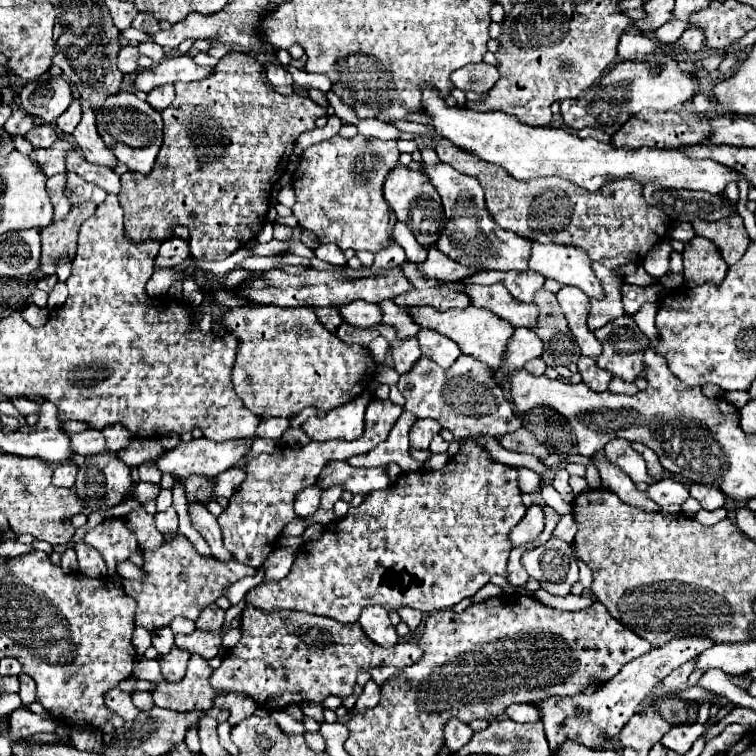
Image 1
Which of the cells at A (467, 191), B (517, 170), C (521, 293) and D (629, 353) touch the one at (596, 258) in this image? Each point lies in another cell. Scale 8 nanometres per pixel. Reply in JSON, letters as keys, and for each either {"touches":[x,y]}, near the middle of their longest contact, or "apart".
{"A":{"touches":[485,201]},"B":{"touches":[536,177]},"C":"apart","D":{"touches":[609,322]}}

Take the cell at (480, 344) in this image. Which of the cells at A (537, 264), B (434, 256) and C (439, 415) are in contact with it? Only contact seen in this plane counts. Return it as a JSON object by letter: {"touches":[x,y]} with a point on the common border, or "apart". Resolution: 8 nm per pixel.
{"A":"apart","B":"apart","C":{"touches":[479,359]}}

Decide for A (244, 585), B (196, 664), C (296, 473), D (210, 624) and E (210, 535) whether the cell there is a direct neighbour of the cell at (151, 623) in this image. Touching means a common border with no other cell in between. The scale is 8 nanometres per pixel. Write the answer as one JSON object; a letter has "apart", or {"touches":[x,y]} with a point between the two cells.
{"A":{"touches":[238,580]},"B":"apart","C":{"touches":[242,563]},"D":{"touches":[202,610]},"E":{"touches":[221,560]}}

